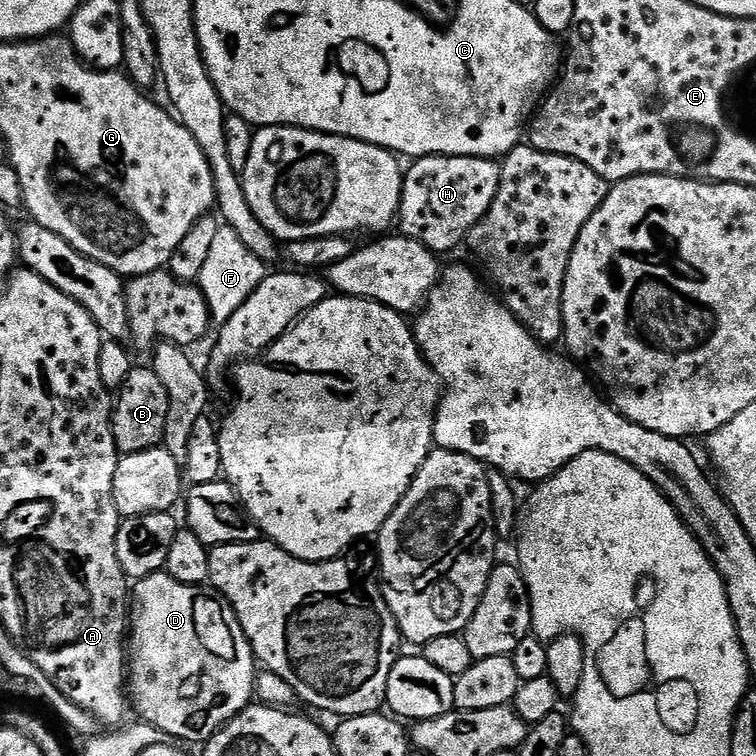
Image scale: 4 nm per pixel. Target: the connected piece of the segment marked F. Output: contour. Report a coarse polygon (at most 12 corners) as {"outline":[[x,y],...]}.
{"outline":[[226,226],[198,281],[221,326],[265,278],[265,261]]}

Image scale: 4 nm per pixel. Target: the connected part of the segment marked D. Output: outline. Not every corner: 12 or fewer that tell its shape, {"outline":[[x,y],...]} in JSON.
{"outline":[[135,581],[131,707],[209,741],[258,661],[223,596]]}

